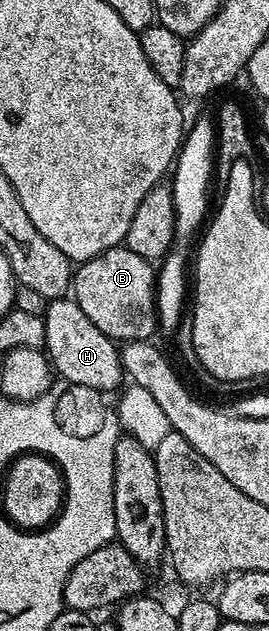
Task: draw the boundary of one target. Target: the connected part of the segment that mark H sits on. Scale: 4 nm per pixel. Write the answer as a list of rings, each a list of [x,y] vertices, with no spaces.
[[[73,298],[52,299],[47,302],[44,333],[46,334],[44,351],[59,380],[75,387],[87,387],[99,393],[114,390],[117,392],[123,386],[124,372],[119,344],[104,333],[100,333],[100,329],[96,329],[96,325],[88,321],[88,317],[84,317],[84,309],[80,309],[80,305],[75,303]]]

